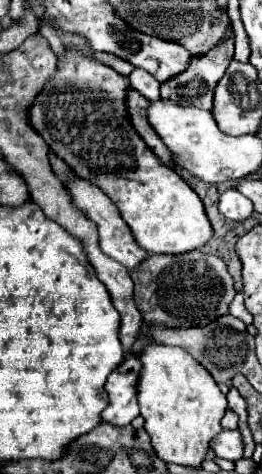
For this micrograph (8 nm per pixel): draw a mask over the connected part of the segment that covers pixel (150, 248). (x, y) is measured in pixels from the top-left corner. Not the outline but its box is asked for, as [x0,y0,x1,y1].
[31,51,213,255]

